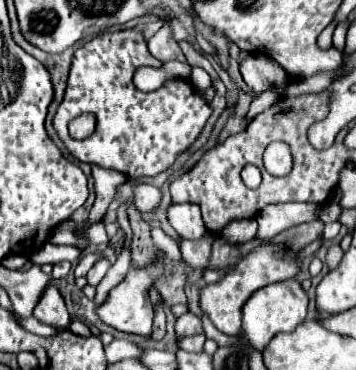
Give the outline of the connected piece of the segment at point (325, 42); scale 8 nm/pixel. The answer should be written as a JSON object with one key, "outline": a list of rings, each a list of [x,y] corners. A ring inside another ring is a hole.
{"outline":[[[333,21],[319,34],[319,40],[317,40],[317,44],[319,44],[319,48],[323,48],[323,50],[329,50],[332,46],[332,36],[334,33],[335,28],[337,27],[338,23]]]}

